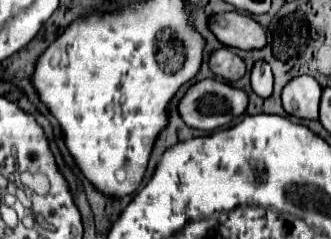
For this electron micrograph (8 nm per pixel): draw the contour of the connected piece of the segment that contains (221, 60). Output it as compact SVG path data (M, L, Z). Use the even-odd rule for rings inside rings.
M226 47L216 49L216 51L210 53L208 67L210 67L212 73L216 73L216 75L228 79L228 81L240 79L244 75L244 71L246 71L244 61L238 55L234 55L230 49L226 49Z

